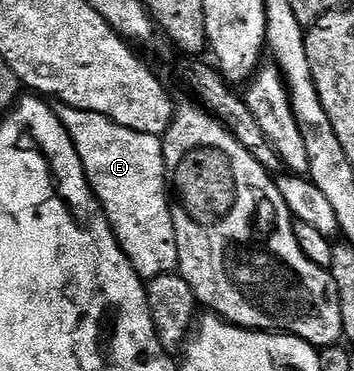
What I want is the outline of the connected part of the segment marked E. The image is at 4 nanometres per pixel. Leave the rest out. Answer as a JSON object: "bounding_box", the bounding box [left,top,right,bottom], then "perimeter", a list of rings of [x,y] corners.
{"bounding_box":[57,106,179,277],"perimeter":[[[63,106],[58,109],[57,115],[81,158],[87,183],[107,215],[115,239],[123,245],[123,253],[135,265],[140,277],[174,273],[179,259],[162,139],[134,132],[113,123],[108,116],[80,108]]]}

